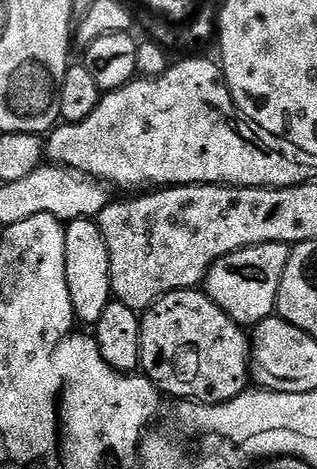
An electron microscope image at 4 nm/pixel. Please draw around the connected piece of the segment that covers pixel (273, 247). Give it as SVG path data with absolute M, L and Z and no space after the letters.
M255 244L226 254L210 266L202 285L203 291L234 323L241 326L261 324L276 312L276 299L282 286L282 274L286 274L289 251L286 244Z

